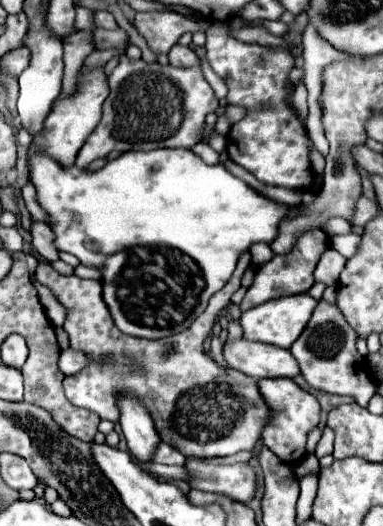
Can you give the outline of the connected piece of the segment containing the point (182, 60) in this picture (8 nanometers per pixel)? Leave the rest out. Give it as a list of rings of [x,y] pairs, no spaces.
[[[185,45],[171,47],[171,51],[167,55],[169,55],[169,63],[173,67],[195,67],[195,65],[201,65],[201,61],[193,53],[193,49],[191,47],[185,47]]]

